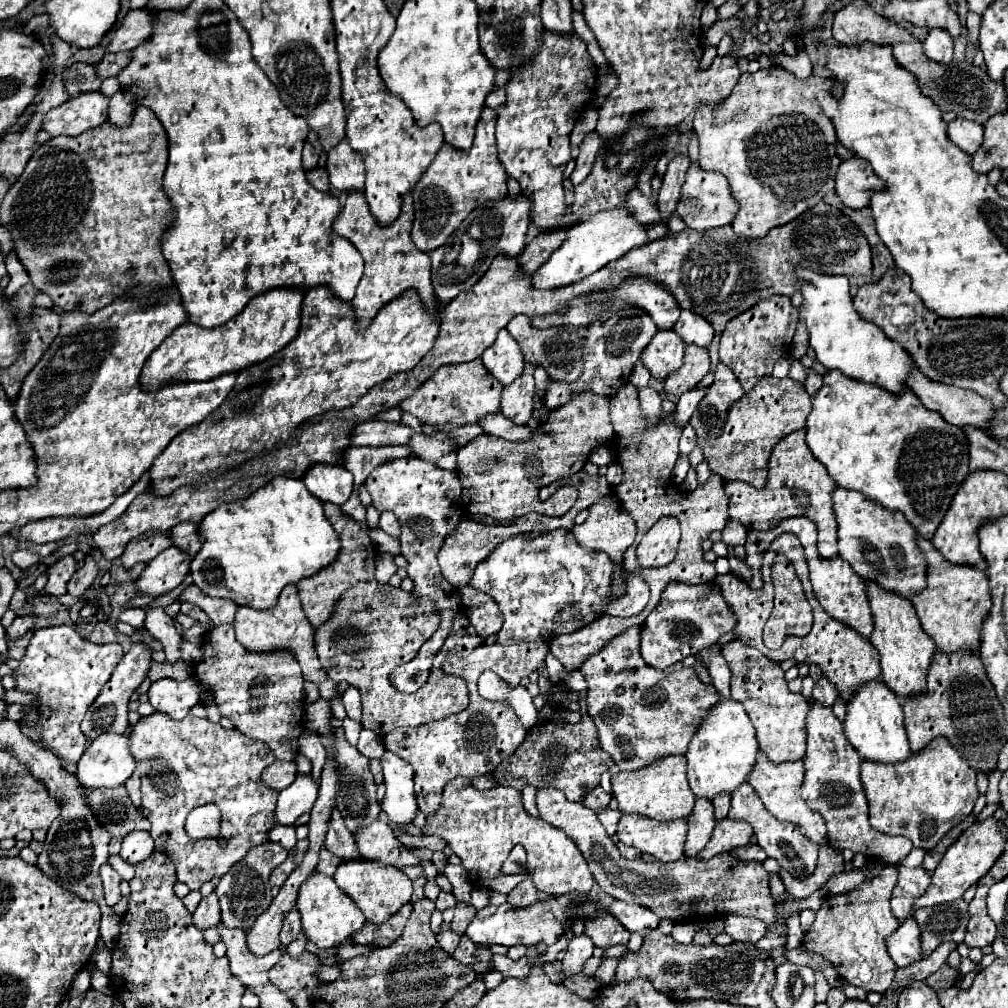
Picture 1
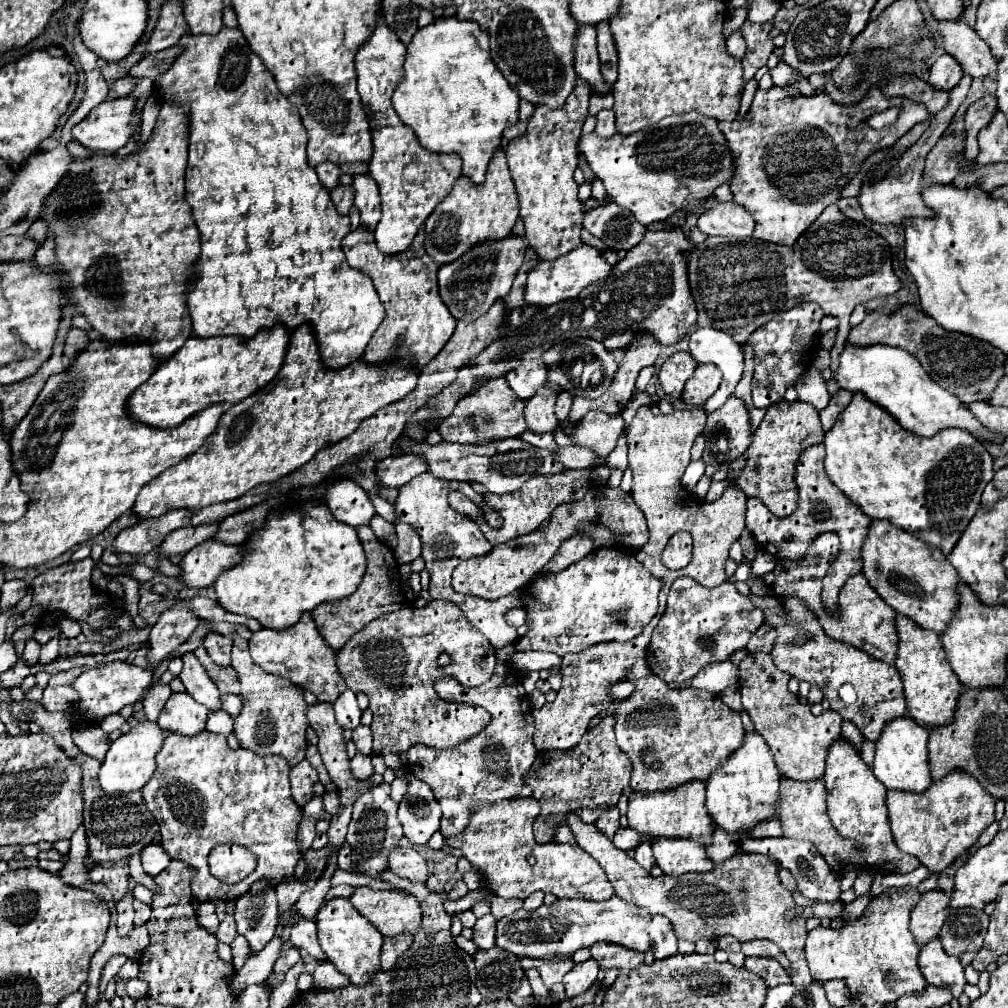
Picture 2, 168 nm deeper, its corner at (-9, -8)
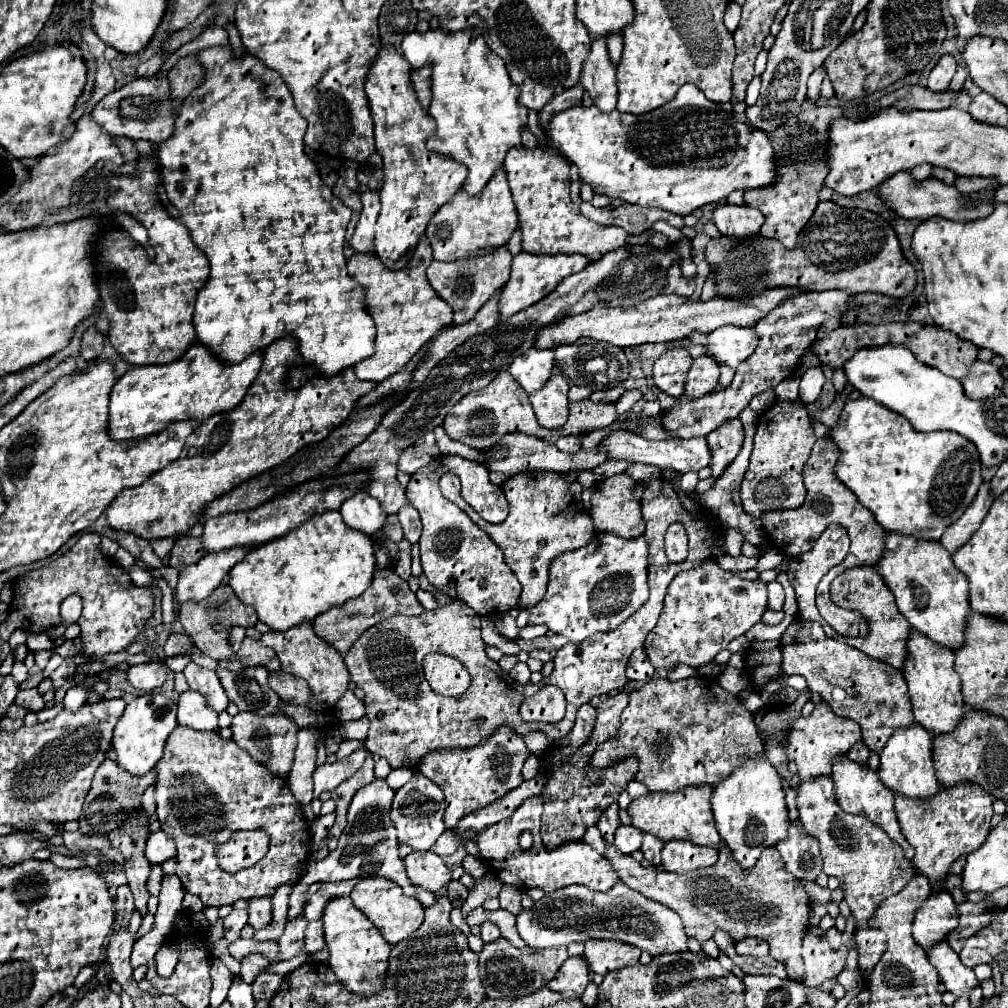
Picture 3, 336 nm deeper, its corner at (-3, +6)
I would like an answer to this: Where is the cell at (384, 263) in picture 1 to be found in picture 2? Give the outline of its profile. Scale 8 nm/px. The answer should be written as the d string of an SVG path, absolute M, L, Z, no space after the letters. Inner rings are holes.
M358 226L346 234L342 240L342 250L350 266L360 268L372 278L380 302L386 310L386 316L378 330L372 334L362 358L370 364L384 362L386 358L400 358L406 364L426 366L454 334L456 320L438 294L438 264L432 262L424 250L424 226L420 226L410 248L400 254L380 254L374 242L374 232L366 226ZM398 340L402 340L402 346L396 346Z

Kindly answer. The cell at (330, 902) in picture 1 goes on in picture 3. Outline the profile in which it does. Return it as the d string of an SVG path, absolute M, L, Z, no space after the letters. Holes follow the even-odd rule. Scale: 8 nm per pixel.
M336 898L324 908L324 934L330 950L330 968L338 976L338 982L360 996L378 994L384 988L390 944L380 936L378 928L358 910L354 908L350 898Z

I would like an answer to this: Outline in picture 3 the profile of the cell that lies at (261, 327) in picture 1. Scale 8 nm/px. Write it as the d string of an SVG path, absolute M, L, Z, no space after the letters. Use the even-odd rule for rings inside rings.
M194 344L186 356L164 366L132 366L110 392L108 432L114 442L140 440L166 430L172 422L202 422L214 412L228 412L242 402L242 396L258 376L262 352L250 354L242 364L224 366L206 346Z

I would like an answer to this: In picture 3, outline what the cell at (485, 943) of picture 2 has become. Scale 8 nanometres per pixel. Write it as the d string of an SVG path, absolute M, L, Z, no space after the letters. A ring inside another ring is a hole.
M486 922L486 924L482 924L482 934L480 934L480 938L488 944L488 942L494 942L494 940L498 940L500 938L500 930L492 924L492 922Z

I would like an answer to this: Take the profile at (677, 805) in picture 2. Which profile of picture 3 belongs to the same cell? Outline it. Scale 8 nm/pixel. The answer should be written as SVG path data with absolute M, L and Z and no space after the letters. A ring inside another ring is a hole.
M710 786L684 788L678 792L670 792L670 794L668 792L652 792L648 796L634 800L628 808L628 814L632 816L632 824L636 828L658 836L662 842L688 840L698 846L720 848L720 834L716 830L712 808L710 808L710 792L712 792Z

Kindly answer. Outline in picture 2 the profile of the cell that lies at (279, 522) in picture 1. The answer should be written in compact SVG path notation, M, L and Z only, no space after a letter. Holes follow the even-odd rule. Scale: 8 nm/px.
M306 502L306 508L276 508L268 512L266 526L252 530L242 544L242 562L224 570L212 584L218 604L234 614L256 618L264 628L284 630L298 622L302 612L310 612L314 606L330 600L350 596L366 570L366 558L362 544L352 526L344 526L332 518L332 512L322 502Z

